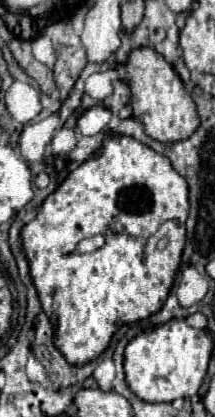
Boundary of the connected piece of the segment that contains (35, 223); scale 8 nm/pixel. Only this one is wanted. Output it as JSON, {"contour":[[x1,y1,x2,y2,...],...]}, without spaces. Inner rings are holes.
{"contour":[[107,135,103,139,103,145,99,149,99,153,91,155,87,161,83,161,75,171,71,171,63,183,43,201,43,205,39,207,39,213,33,221,29,221,23,229,21,229,21,249,29,261,29,273,31,273,31,281,39,293,39,301,41,301,41,307,43,311,47,313,47,317,55,317,53,319,53,325,55,325,55,347,67,357,67,361,71,361,71,365,81,365,81,363,87,363,87,361,93,361,97,359,109,345,111,341,111,335,117,331,117,323,127,323,127,321,137,321,137,319,147,319,149,315,157,313,167,295,169,295,169,289,173,285,173,277,175,277,175,271,179,267,179,261,181,261,181,253,183,253,183,247,185,247,185,221,187,221,187,213,189,213,189,201,187,201,187,195,189,195,189,189,187,189,187,181,175,173,175,169,171,167,171,161,159,153,155,153,151,147,139,143,137,139,133,137,127,137,127,135],[107,229,113,229,117,235,105,235],[93,235,105,235,105,245,99,247,97,251,93,253,85,253,85,255,71,255,71,251,75,249,75,245,81,241,81,239,87,239,87,237,93,237]]}

